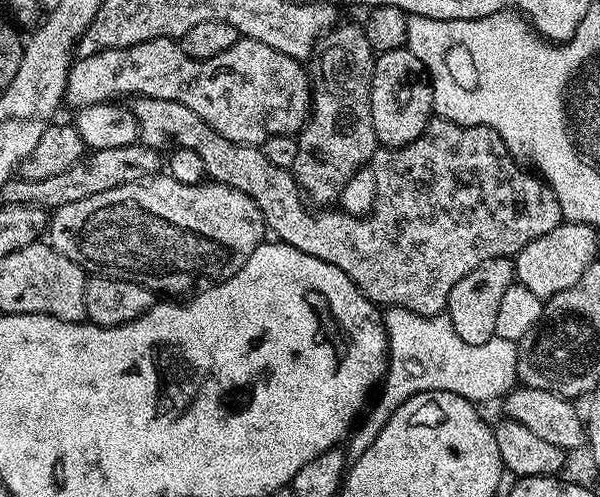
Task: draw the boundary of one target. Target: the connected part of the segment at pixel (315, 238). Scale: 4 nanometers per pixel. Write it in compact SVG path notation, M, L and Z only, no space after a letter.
M136 97L129 108L139 124L139 141L142 144L163 151L168 148L168 137L180 149L197 151L201 163L205 163L207 177L249 195L261 211L268 230L278 240L297 247L297 251L305 251L305 255L333 263L333 267L345 271L355 286L380 307L396 305L422 317L440 316L446 310L449 291L453 291L453 287L461 283L469 271L481 267L481 263L489 259L514 258L516 253L533 243L533 239L541 239L541 235L553 231L553 227L565 220L557 195L553 195L546 181L512 157L501 135L488 125L458 125L452 121L432 119L413 143L402 145L399 149L376 148L369 162L373 179L377 179L375 202L367 216L354 217L335 207L316 211L305 200L292 170L269 163L262 148L225 139L225 135L213 131L209 123L201 120L194 111L189 111L185 103Z

